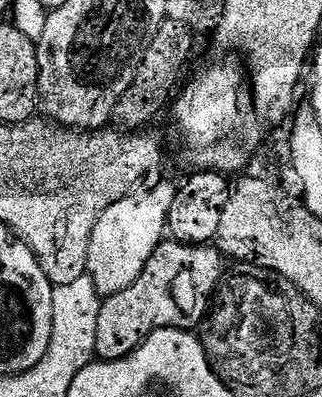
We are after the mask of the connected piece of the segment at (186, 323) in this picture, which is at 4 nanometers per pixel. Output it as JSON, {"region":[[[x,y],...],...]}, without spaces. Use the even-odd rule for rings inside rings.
{"region":[[[162,242],[152,257],[148,257],[144,273],[140,273],[128,289],[103,298],[100,318],[96,320],[95,356],[103,363],[126,359],[149,335],[160,329],[179,327],[189,331],[197,328],[197,323],[199,326],[207,318],[219,290],[222,263],[224,256],[217,246]]]}

